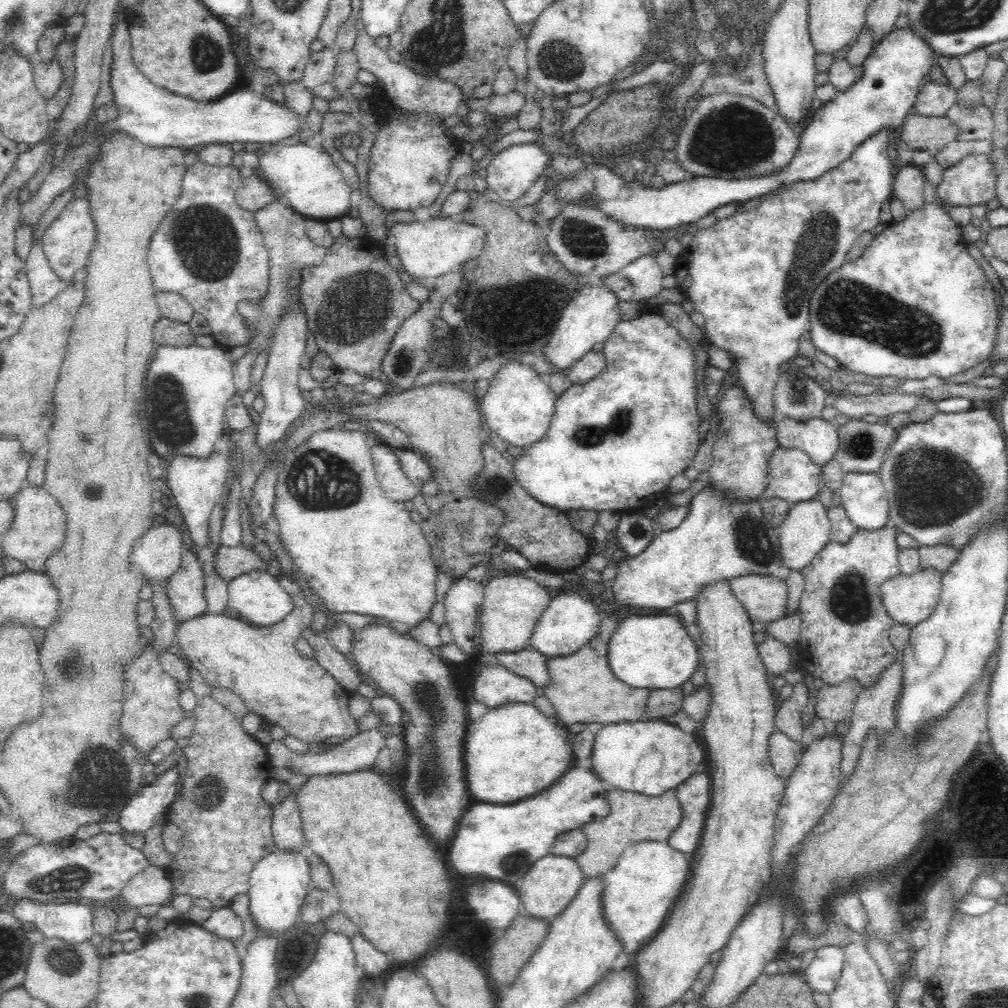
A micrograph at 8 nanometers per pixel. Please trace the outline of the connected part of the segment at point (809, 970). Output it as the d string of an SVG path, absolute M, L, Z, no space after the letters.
M819 947L814 959L805 969L809 986L818 992L829 995L839 981L844 966L843 947Z

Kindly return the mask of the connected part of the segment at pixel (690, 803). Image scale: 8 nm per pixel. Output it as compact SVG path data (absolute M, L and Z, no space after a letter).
M700 771L694 772L676 786L676 794L681 821L666 841L674 850L690 856L700 844L711 803L710 778Z

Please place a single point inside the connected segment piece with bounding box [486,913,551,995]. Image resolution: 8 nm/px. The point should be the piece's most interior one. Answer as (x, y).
(511, 951)

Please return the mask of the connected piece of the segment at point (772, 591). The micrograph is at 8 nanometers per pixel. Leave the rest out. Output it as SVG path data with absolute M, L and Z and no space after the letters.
M748 574L730 579L729 586L752 621L766 624L785 617L787 584L780 579Z

